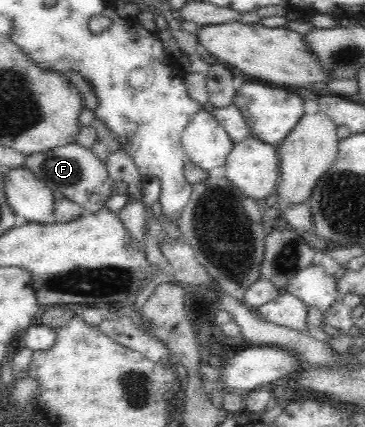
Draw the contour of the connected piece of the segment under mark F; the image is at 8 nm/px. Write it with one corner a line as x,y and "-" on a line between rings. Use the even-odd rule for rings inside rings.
74,142
25,155
23,166
53,191
62,192
66,198
79,204
84,215
96,214
101,209
105,210
107,198
116,193
112,191
114,180
108,177
105,164
100,162
89,148

